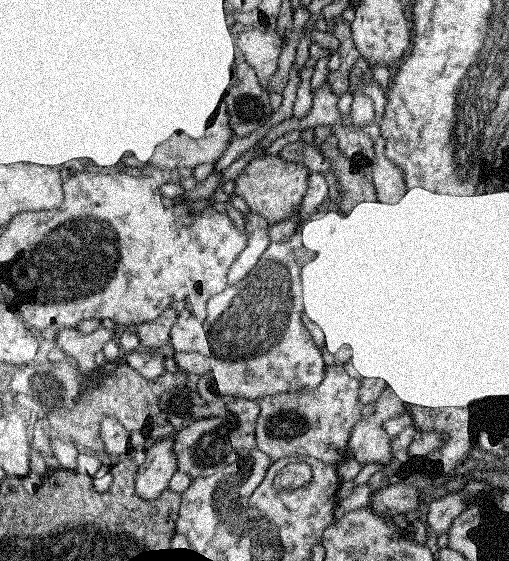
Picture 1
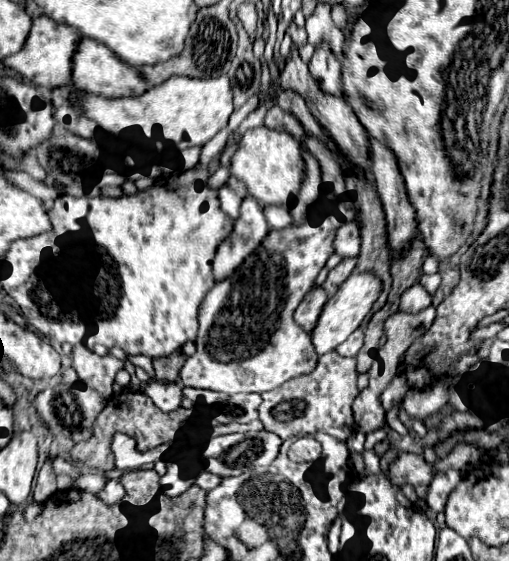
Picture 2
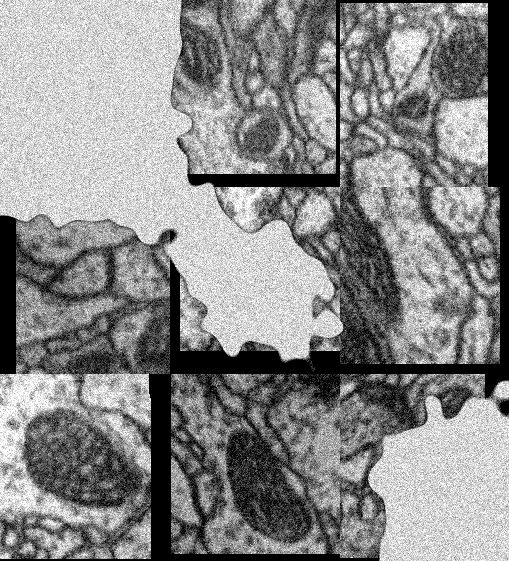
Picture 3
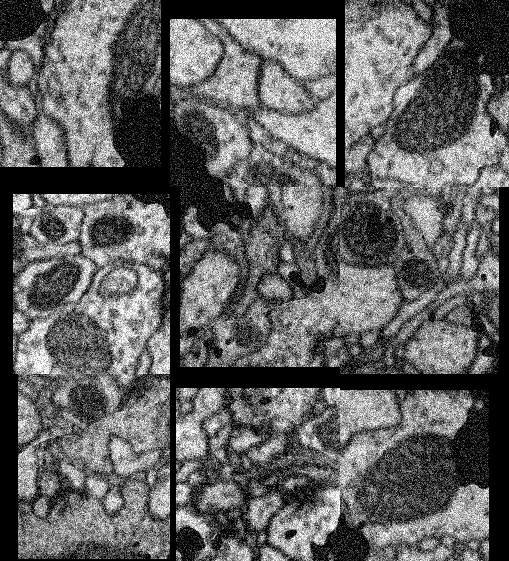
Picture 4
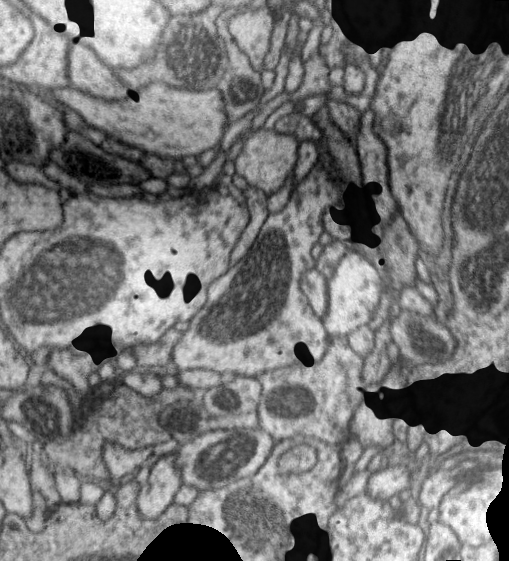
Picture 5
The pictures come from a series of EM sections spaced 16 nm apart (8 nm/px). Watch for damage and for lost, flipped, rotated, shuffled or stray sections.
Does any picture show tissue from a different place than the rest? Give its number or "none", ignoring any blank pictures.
none

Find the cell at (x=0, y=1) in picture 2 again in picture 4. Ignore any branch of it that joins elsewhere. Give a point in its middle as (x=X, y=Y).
(x=188, y=55)

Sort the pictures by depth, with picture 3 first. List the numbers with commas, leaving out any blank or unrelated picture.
3, 5, 1, 4, 2

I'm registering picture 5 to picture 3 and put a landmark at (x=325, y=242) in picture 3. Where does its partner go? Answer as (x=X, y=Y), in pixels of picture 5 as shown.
(x=359, y=454)

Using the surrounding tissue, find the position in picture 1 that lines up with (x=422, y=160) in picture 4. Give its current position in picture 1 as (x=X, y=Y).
(x=234, y=370)

